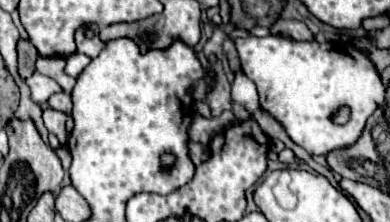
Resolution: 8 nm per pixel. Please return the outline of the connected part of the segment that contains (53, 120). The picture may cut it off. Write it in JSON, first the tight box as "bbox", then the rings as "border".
{"bbox":[44,108,68,144],"border":[[[52,108],[44,110],[44,124],[46,124],[48,132],[56,134],[56,138],[58,138],[62,144],[66,144],[66,142],[68,142],[66,118],[68,118],[68,116],[66,116],[66,114],[62,114],[62,112],[58,112],[58,110],[52,110]]]}

